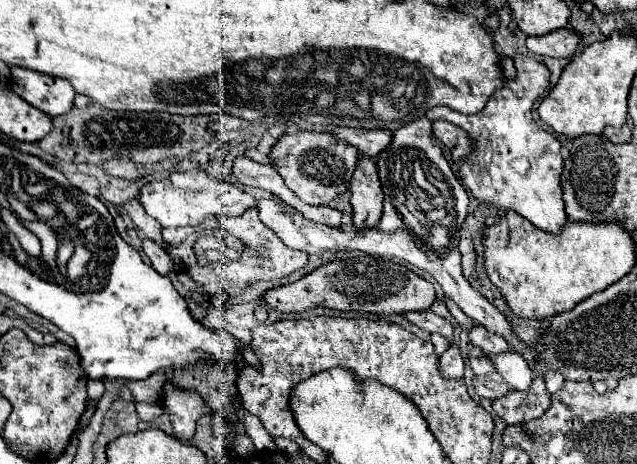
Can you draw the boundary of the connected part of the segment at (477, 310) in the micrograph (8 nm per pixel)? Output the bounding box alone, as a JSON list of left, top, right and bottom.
[257,117,537,363]

